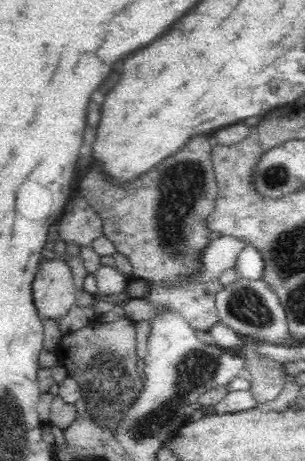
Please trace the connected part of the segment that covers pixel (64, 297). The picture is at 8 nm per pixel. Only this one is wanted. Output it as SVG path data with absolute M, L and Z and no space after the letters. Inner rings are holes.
M63 258L40 261L32 282L32 297L40 321L57 321L67 316L77 292L71 269Z

